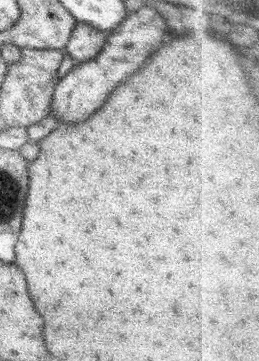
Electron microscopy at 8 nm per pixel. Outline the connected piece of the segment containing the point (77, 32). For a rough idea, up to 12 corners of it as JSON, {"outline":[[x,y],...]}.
{"outline":[[78,23],[64,52],[78,62],[92,60],[109,33]]}

